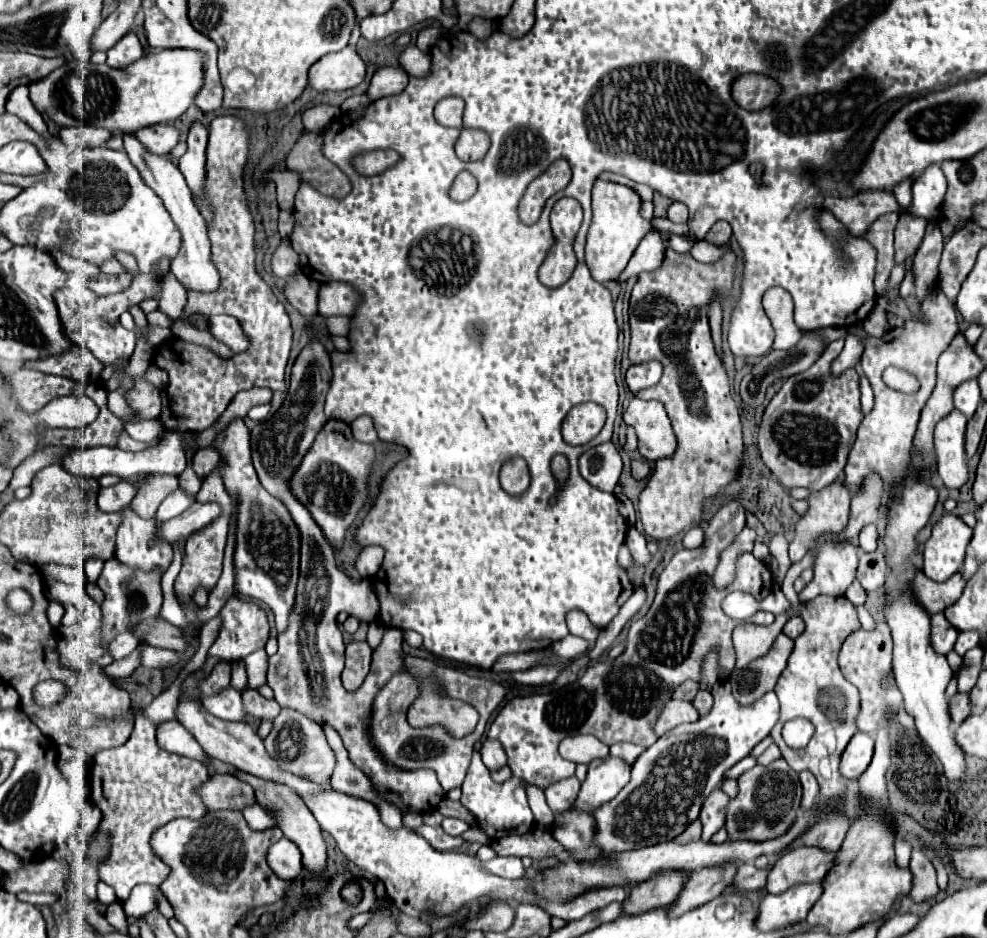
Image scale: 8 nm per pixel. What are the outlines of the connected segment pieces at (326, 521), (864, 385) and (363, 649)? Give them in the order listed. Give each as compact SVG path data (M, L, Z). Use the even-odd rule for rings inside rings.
M329 420L317 434L313 448L305 454L305 460L297 466L297 472L291 476L293 494L297 494L301 504L309 508L313 520L325 532L327 540L333 546L341 546L347 528L357 518L365 498L367 498L367 470L375 458L371 444L361 444L353 440L351 432L345 430L345 424L339 420Z
M861 376L861 408L865 414L869 414L873 408L873 390L865 376Z
M365 640L351 642L351 644L347 644L345 656L347 656L347 660L345 660L345 670L343 670L343 686L349 692L353 692L363 684L365 676L369 674L371 646Z

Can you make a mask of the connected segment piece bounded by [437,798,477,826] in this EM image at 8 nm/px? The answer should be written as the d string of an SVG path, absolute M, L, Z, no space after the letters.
M443 798L439 804L437 804L437 810L443 814L443 816L447 816L447 818L461 818L461 820L465 820L469 826L475 826L477 822L475 822L475 816L467 810L467 808L463 808L459 802L451 802L449 798Z

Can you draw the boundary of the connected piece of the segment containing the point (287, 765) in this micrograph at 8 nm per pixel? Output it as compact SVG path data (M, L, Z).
M287 708L281 710L281 714L273 720L273 728L271 728L269 736L263 742L265 742L269 756L273 756L277 760L277 764L281 764L281 768L285 768L285 772L305 776L307 780L313 780L317 784L329 782L333 768L335 768L335 752L327 744L327 738L321 732L321 728L307 716L303 716L295 710L287 710Z

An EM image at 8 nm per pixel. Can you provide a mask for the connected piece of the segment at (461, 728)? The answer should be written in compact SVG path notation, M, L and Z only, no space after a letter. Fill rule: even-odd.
M421 688L421 696L407 711L407 721L415 728L425 728L429 724L443 724L455 738L473 732L479 720L477 710L461 700L449 700L449 696L437 696L437 688Z

